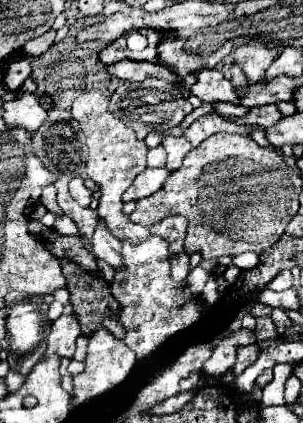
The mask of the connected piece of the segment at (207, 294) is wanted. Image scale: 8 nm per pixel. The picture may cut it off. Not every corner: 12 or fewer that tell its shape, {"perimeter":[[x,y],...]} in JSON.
{"perimeter":[[211,275],[201,293],[209,305],[220,300],[215,298],[218,285],[214,275]]}

